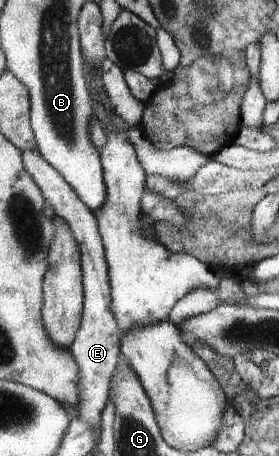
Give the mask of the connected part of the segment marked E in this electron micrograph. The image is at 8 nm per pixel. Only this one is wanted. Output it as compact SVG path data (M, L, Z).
M38 149L25 151L22 156L25 168L44 193L45 200L54 208L58 217L62 217L69 225L80 252L84 276L84 315L81 330L72 344L70 353L77 363L80 378L78 381L78 415L83 422L97 428L104 422L104 410L110 401L113 375L122 355L120 328L112 313L112 283L109 283L109 265L105 259L103 237L99 233L95 212L83 203L61 173L38 153Z

